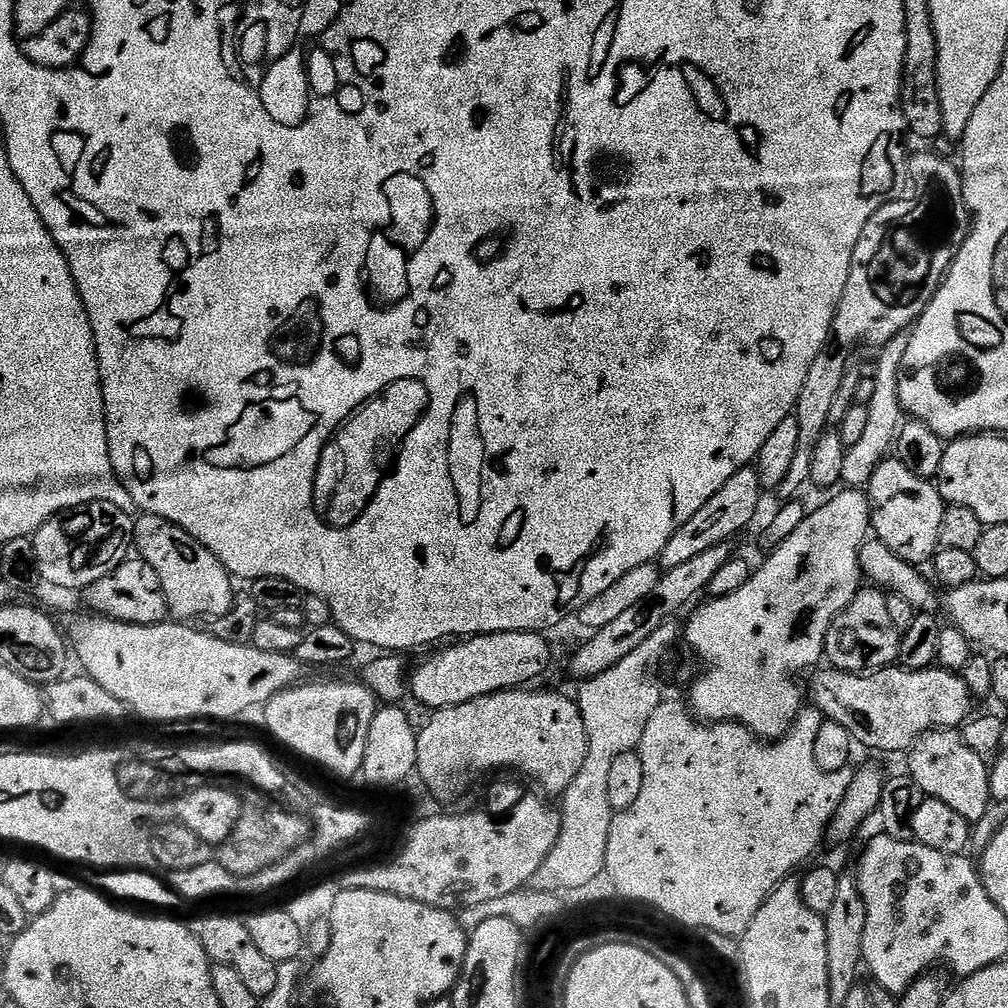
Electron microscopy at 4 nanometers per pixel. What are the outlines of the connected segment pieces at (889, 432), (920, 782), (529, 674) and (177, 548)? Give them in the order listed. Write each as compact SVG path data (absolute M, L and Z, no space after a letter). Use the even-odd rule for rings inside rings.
M901 334L879 349L876 360L875 393L866 404L869 410L867 415L867 427L863 431L862 438L858 442L847 447L845 462L842 465L841 481L847 487L863 489L874 474L874 470L893 451L896 437L900 435L902 423L902 409L900 407L900 395L898 394L898 382L900 381L900 370L902 358L906 358L909 337Z
M933 730L925 732L907 753L907 775L924 792L925 797L946 802L957 814L969 822L978 821L993 803L990 794L989 765L984 765L981 753L970 748L963 735L956 730Z
M491 632L485 636L470 636L464 639L461 639L459 642L449 643L447 646L449 648L441 647L439 650L441 652L436 652L433 654L429 660L424 660L421 662L417 668L413 667L410 672L410 696L413 696L420 704L425 704L428 707L428 710L439 710L442 708L449 708L450 706L458 706L459 704L465 704L471 700L477 700L483 696L489 696L495 692L506 692L509 690L520 690L525 686L531 685L528 684L531 680L536 680L544 671L548 668L548 663L552 660L552 648L548 645L547 635L538 633L538 632Z
M140 514L134 520L132 539L139 559L154 566L154 574L158 574L158 582L162 582L169 613L177 621L192 622L195 616L224 616L236 603L238 596L232 593L232 575L214 554L210 554L210 550L206 550L206 546L199 544L177 524L166 522L166 518Z

